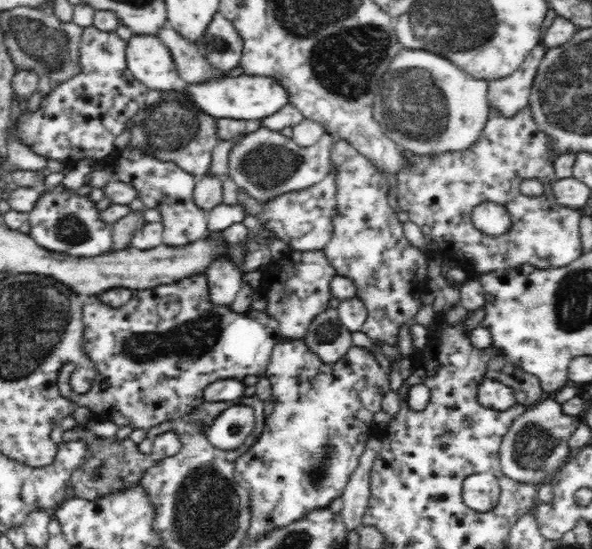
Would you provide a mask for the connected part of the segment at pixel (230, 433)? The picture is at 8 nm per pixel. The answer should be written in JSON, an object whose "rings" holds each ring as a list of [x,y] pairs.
{"rings":[[[235,405],[214,418],[207,428],[208,441],[219,450],[235,450],[251,434],[254,412],[250,407]]]}

